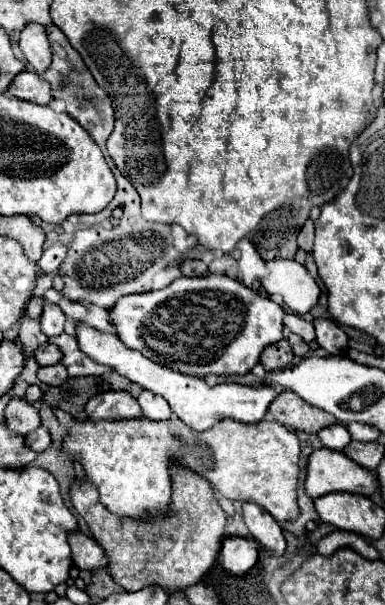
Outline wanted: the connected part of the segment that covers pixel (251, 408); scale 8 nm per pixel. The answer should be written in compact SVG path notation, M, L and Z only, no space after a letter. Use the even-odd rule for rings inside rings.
M79 323L75 327L75 339L77 339L81 351L85 355L89 355L93 361L115 369L119 375L127 377L131 383L141 385L143 389L149 389L149 391L161 395L171 405L171 411L185 425L189 425L195 431L205 431L225 417L233 417L233 419L243 421L243 423L259 423L263 419L263 415L267 413L269 403L283 391L281 387L279 389L275 389L275 387L245 387L245 385L237 385L237 383L219 383L219 385L209 387L199 377L183 375L183 373L177 373L169 367L163 367L163 365L149 361L139 351L125 347L117 339L117 335L93 329L85 323Z

